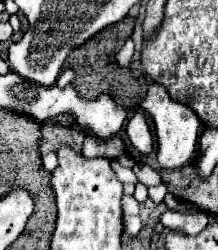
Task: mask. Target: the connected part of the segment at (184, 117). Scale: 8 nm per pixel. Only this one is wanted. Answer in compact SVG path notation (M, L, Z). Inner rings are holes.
M153 83L147 89L145 99L141 101L141 109L147 111L155 123L155 133L157 133L157 143L159 143L159 147L157 147L159 167L161 169L179 169L179 167L191 163L195 157L195 151L197 151L197 139L199 139L199 127L201 127L197 113L189 105L173 101L169 97L167 89L159 83Z

